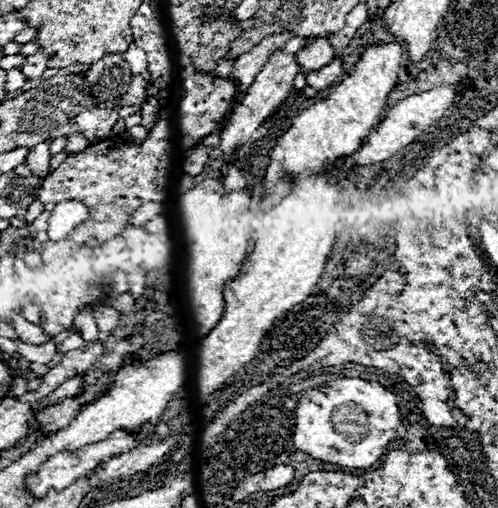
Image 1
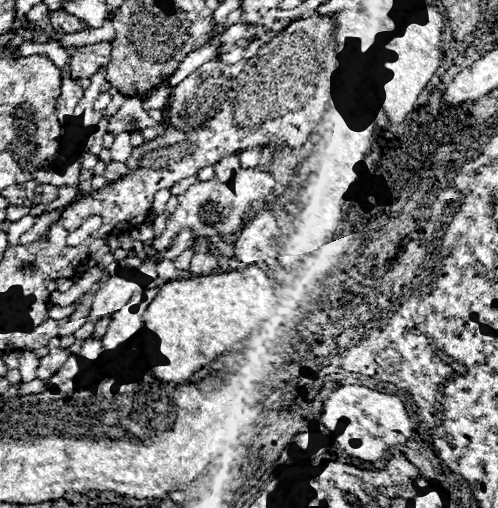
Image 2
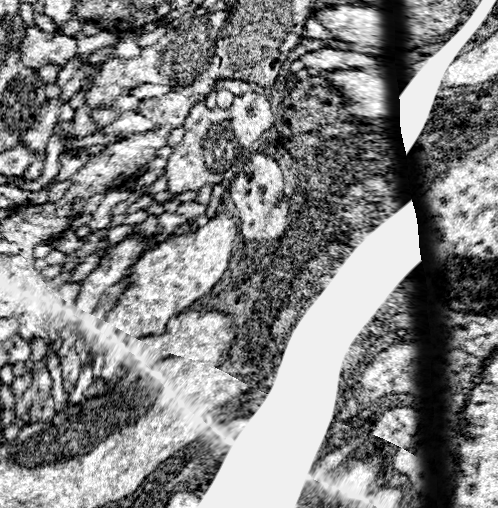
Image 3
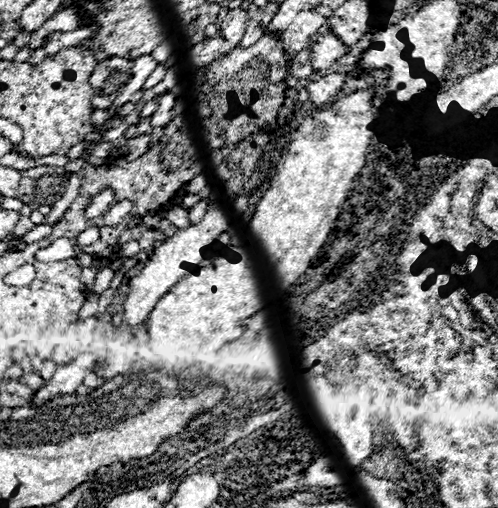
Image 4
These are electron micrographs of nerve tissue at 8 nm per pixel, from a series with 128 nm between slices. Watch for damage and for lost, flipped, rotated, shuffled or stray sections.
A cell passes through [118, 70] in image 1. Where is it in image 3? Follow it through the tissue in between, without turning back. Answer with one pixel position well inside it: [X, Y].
[38, 47]

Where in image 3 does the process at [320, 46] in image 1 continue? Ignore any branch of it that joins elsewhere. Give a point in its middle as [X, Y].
[373, 27]

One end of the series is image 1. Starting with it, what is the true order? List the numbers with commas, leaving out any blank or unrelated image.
1, 4, 2, 3

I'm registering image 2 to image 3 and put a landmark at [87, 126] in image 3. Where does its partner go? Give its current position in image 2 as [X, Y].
[107, 167]

